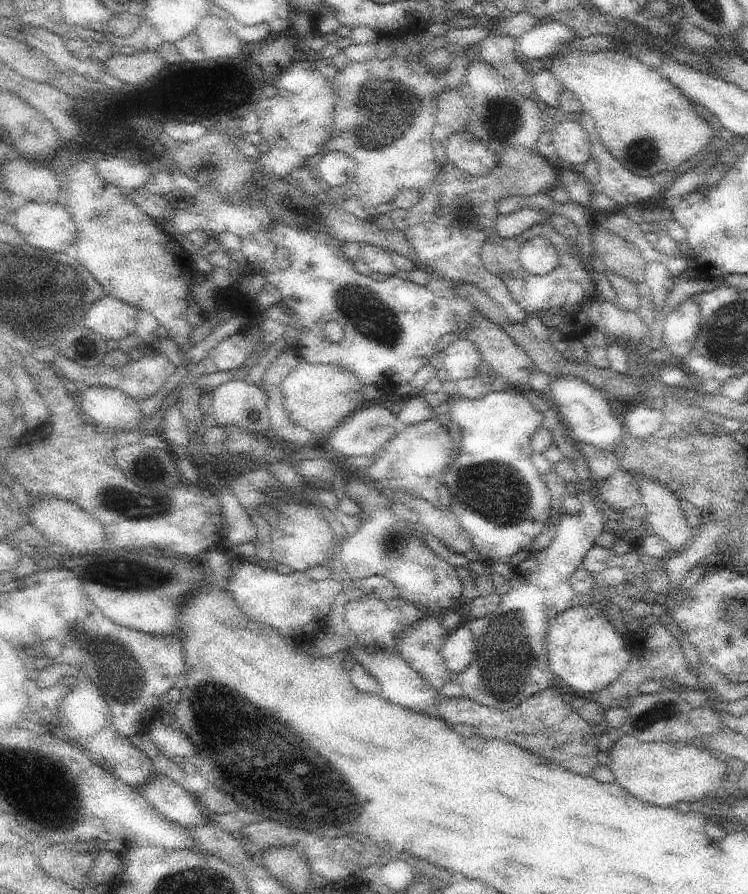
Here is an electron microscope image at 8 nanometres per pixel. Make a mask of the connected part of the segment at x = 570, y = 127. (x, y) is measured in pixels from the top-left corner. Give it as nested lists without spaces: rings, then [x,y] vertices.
[[[565,118],[552,136],[554,148],[564,165],[579,169],[592,159],[591,140],[580,121]]]

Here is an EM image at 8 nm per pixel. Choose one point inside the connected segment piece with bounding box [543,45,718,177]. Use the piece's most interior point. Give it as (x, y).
(643, 119)

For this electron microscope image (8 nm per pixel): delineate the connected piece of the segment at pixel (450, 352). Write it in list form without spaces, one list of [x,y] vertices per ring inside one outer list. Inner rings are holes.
[[[459,339],[441,353],[443,366],[451,380],[476,377],[483,356],[470,339]]]

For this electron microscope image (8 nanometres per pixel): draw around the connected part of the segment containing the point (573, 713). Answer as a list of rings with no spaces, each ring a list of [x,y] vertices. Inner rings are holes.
[[[561,685],[548,687],[542,692],[533,694],[511,711],[499,711],[478,704],[468,697],[450,698],[440,693],[437,698],[436,711],[451,726],[458,723],[472,725],[478,736],[485,739],[510,741],[519,747],[548,758],[549,761],[554,761],[576,774],[590,777],[594,768],[604,762],[598,746],[600,729],[584,721],[579,712],[562,699],[560,690],[566,689]]]

